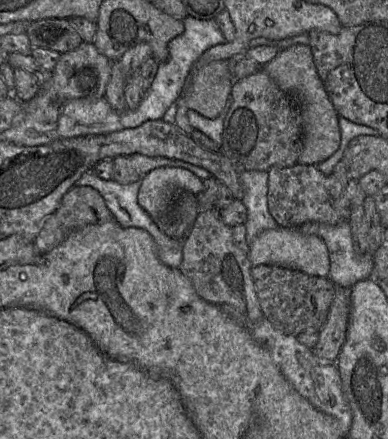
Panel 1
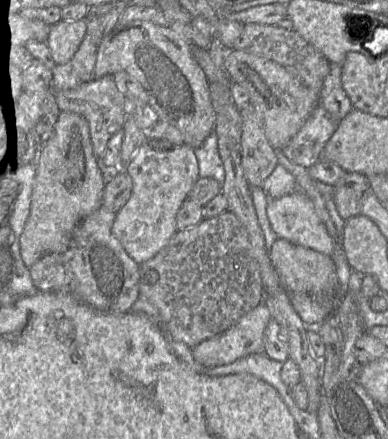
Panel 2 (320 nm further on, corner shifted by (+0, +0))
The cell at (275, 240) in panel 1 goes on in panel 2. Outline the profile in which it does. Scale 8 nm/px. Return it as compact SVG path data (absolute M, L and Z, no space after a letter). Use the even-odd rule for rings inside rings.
M297 189L279 199L270 200L267 205L267 217L278 238L332 256L334 251L333 239L317 214L312 200L301 190Z

